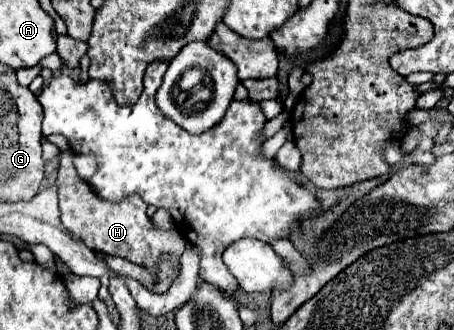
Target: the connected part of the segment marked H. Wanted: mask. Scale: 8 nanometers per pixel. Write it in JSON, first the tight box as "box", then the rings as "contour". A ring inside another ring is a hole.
{"box":[58,151,186,283],"contour":[[[62,151],[60,153],[60,167],[58,167],[58,197],[60,197],[60,213],[62,213],[62,225],[76,235],[88,249],[104,251],[108,255],[118,255],[122,259],[128,259],[144,269],[148,269],[154,277],[154,283],[160,283],[160,263],[158,257],[170,255],[170,265],[174,269],[180,269],[180,255],[186,249],[186,239],[180,231],[172,229],[158,229],[152,225],[150,217],[146,215],[146,203],[142,199],[124,199],[124,203],[104,203],[96,197],[96,193],[88,187],[86,181],[82,181],[76,175],[76,169],[72,165],[72,153]]]}

